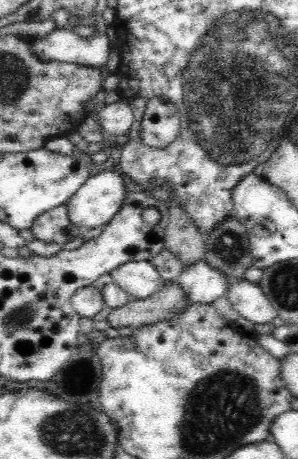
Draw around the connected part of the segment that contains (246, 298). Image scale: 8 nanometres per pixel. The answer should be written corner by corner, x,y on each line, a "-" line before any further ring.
246,279
237,283
231,282
226,297
239,316
243,316
254,325
273,323
274,318
278,317
258,283

